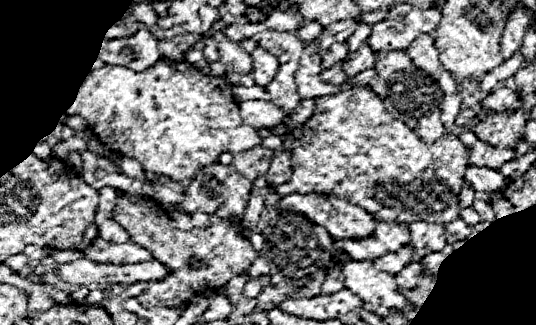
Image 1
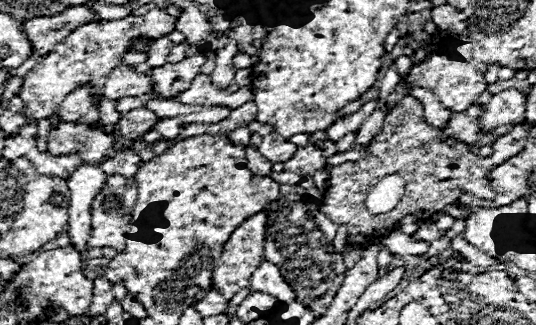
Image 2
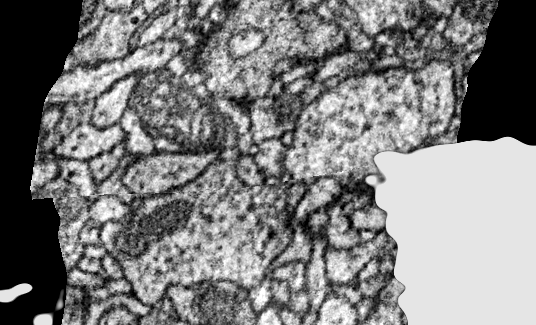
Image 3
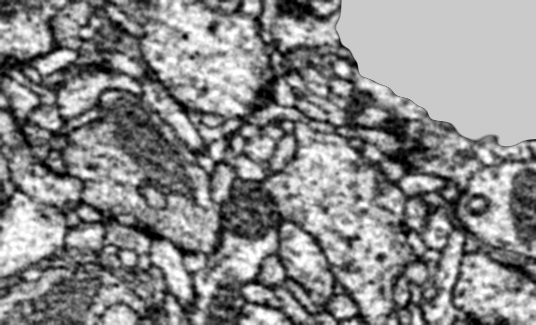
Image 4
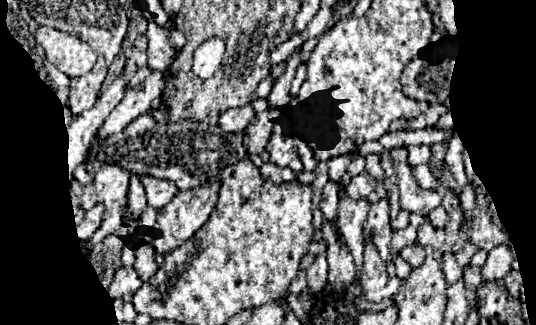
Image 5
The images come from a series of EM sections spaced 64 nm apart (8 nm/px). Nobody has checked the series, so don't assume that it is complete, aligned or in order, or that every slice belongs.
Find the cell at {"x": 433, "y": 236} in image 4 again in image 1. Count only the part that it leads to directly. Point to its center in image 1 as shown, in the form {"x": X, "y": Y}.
{"x": 409, "y": 94}

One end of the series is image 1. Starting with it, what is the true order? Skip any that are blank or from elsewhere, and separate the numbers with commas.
1, 3, 2, 5, 4

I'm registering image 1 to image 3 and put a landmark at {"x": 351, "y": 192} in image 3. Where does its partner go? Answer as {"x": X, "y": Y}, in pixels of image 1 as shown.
{"x": 234, "y": 93}

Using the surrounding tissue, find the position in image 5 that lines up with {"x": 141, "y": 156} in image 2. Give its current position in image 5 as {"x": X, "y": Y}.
{"x": 305, "y": 283}

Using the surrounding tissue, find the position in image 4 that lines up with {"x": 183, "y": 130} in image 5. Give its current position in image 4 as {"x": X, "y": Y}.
{"x": 216, "y": 237}

